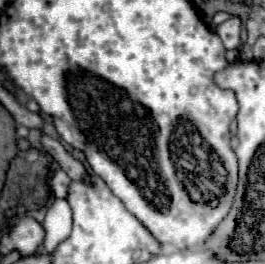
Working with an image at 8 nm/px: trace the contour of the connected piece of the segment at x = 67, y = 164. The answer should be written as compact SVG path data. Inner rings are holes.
M43 136L41 142L43 142L43 148L53 156L53 160L57 160L57 164L69 174L71 180L79 180L79 182L91 184L91 176L87 174L85 166L79 160L75 160L57 140L53 140L49 136Z

